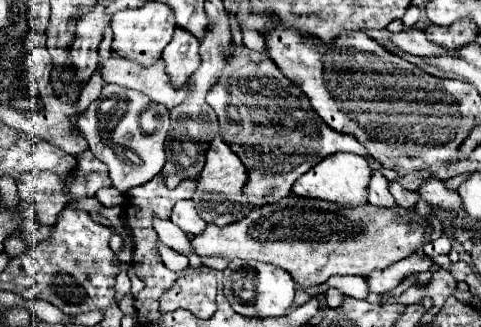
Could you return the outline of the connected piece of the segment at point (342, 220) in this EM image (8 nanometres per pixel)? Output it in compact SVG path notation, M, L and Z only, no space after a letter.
M288 196L276 204L252 210L248 216L228 226L220 228L208 224L190 244L198 256L270 262L290 272L298 286L312 288L324 284L334 274L368 276L374 270L386 270L402 258L408 258L428 244L434 232L432 216L424 216L426 224L416 220L416 208L406 210L398 204L394 208L380 208L374 204L340 208L332 202Z

